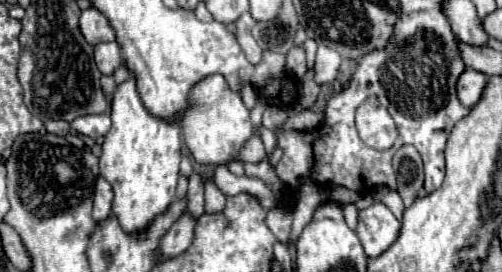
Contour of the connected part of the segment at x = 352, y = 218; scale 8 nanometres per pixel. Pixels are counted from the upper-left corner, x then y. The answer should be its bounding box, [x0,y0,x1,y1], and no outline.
[342,203,358,230]

